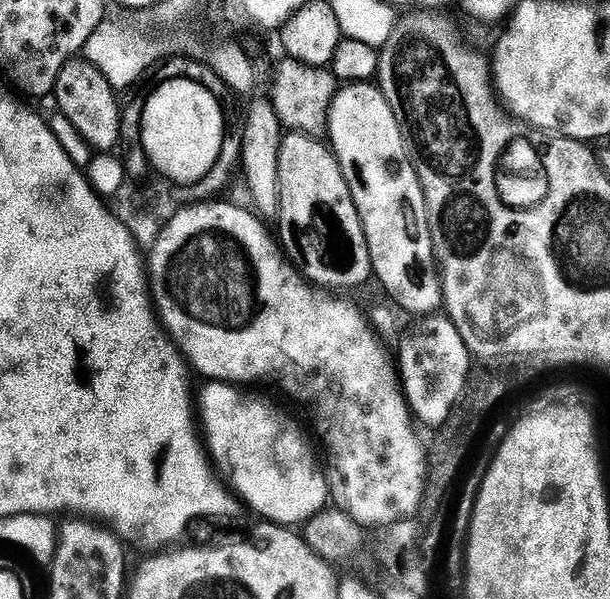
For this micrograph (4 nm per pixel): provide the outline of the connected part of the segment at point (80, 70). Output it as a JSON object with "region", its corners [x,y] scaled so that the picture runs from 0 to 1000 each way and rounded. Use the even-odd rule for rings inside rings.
{"region":[[[123,97],[110,104],[98,120],[85,167],[95,172],[93,185],[118,204],[151,249],[180,257],[200,227],[200,187],[193,182],[193,160],[195,155],[156,107],[139,97]]]}

